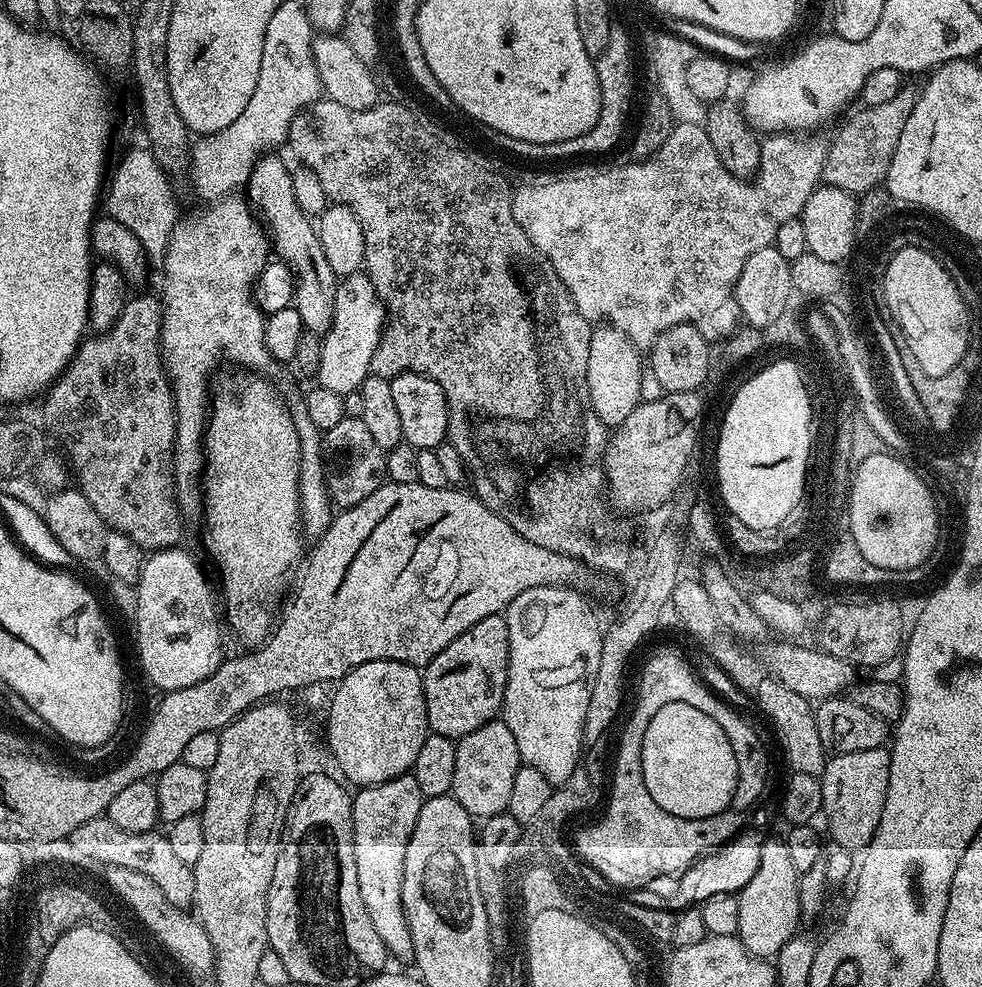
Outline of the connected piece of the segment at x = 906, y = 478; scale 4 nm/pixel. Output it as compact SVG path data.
M874 454L855 465L852 477L856 481L856 492L850 494L850 530L855 531L864 555L886 570L908 568L909 564L924 560L924 551L930 547L931 536L936 536L932 518L937 510L936 503L929 499L932 492L918 474L896 454Z

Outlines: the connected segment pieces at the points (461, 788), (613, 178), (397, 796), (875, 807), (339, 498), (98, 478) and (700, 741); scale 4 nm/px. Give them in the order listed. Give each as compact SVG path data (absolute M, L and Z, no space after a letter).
M500 718L486 722L478 726L478 730L460 737L457 743L451 795L473 818L487 818L507 812L514 774L518 774L521 766L518 742L514 742L510 726L506 726Z
M680 122L673 127L666 142L649 160L620 164L617 168L608 168L605 172L592 172L589 176L536 176L525 184L515 185L512 194L514 218L522 230L526 230L526 238L537 248L540 255L552 265L558 278L566 286L570 298L574 298L574 306L589 322L603 322L617 328L627 336L637 349L651 349L652 343L662 334L662 330L670 330L670 326L692 324L709 342L723 341L737 331L742 317L736 301L736 279L742 274L742 266L754 254L763 248L773 247L778 226L782 222L797 219L803 212L810 194L821 183L824 160L827 157L829 141L823 140L820 134L797 134L794 132L777 132L763 137L760 145L760 169L751 179L739 180L718 158L714 146L708 137L707 127L700 122Z
M410 774L399 776L390 782L371 784L369 788L360 788L357 793L352 796L352 837L354 866L358 866L358 890L362 890L366 914L370 914L370 922L374 922L374 930L378 930L378 938L382 938L389 957L393 961L408 962L414 954L414 942L410 938L410 926L406 922L402 906L402 870L406 866L406 846L410 842L414 822L418 822L418 814L426 798L422 790L418 790L418 782Z
M887 747L874 750L858 750L858 754L838 754L824 765L820 776L822 786L823 819L828 819L828 832L831 843L851 850L863 850L874 838L878 822L882 818L882 806L886 806L886 790L890 786L891 751Z
M344 415L338 426L323 433L322 459L328 497L337 509L358 506L358 502L370 498L370 494L386 482L386 450L374 442L366 422L362 422L359 416Z
M133 295L124 304L122 314L118 314L118 322L108 332L101 332L85 339L77 348L72 360L68 363L64 373L47 389L44 400L44 424L47 435L52 436L58 443L64 447L64 452L68 455L68 460L72 463L72 468L76 471L75 483L78 485L78 491L85 496L98 510L98 514L103 518L105 525L113 532L126 534L145 553L151 554L162 550L163 548L174 548L181 543L180 540L180 516L178 509L178 500L174 495L174 480L170 469L170 453L173 451L176 443L176 398L172 395L172 382L166 375L164 367L164 358L160 355L160 319L164 309L161 301L152 296Z
M684 704L664 708L660 716L650 718L650 726L646 726L646 734L642 738L642 774L650 798L654 798L662 810L678 818L701 820L729 811L738 782L738 762L734 762L736 747L730 738L726 738L726 734L722 734L714 718L705 718L701 712L692 712L692 708Z

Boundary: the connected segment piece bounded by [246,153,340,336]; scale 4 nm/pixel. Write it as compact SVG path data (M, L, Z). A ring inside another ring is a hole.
M265 153L251 170L246 185L246 196L266 227L273 253L294 275L293 307L298 310L305 331L323 336L333 324L334 302L340 280L322 251L315 225L294 198L291 176L289 165L286 166L276 154Z

